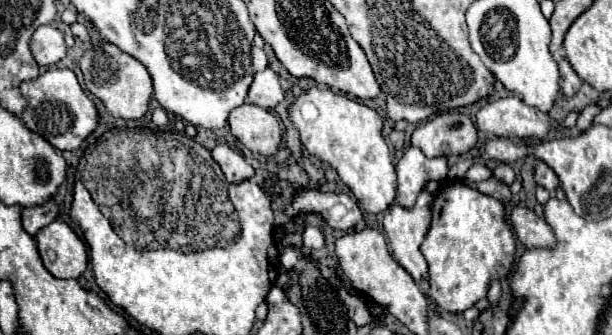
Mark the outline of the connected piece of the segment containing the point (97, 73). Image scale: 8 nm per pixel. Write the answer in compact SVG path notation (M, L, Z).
M103 42L87 50L79 62L83 76L85 76L85 86L105 102L107 110L115 118L141 118L149 110L149 100L153 92L153 82L147 72L147 68L127 52L121 52L115 44Z

